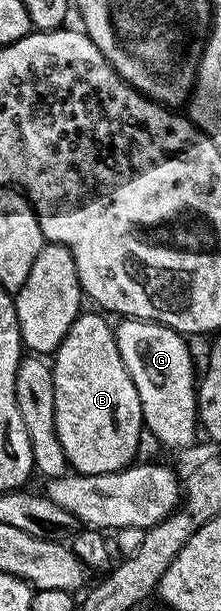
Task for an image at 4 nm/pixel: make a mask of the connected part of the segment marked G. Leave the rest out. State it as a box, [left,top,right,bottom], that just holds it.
[114,318,200,450]

